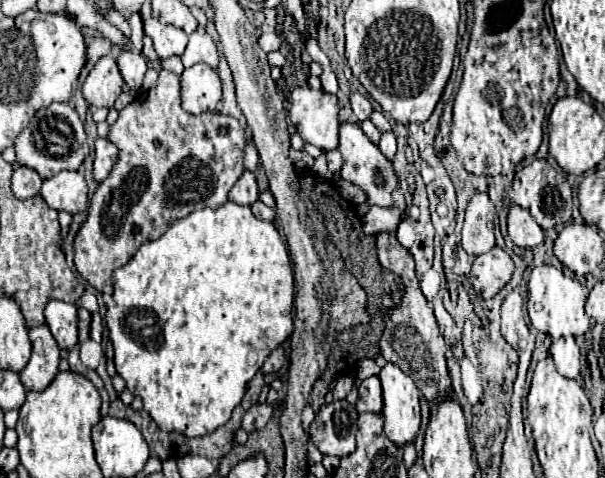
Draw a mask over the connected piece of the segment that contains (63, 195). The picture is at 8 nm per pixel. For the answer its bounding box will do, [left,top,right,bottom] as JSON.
[40,171,88,213]

